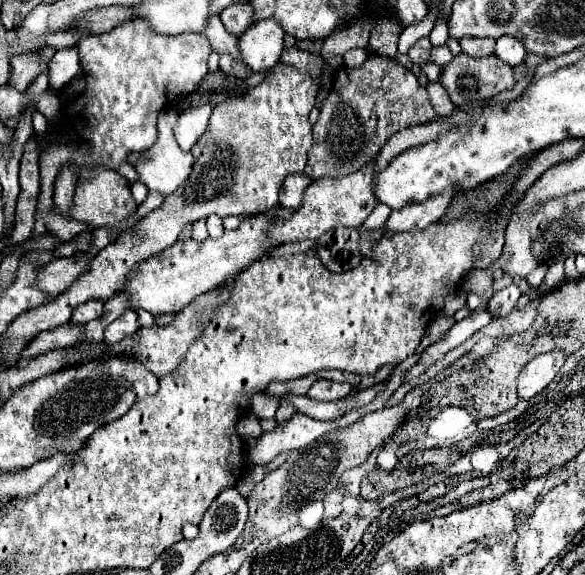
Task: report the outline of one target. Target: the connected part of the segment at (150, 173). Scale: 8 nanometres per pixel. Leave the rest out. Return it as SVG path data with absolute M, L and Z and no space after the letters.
M166 109L166 111L160 113L157 122L159 142L156 142L152 146L152 149L140 153L140 157L138 157L136 163L134 163L134 169L136 169L136 173L138 173L138 179L140 179L150 191L160 191L162 195L174 193L174 191L188 179L188 175L192 173L192 163L194 163L194 157L192 157L190 153L184 153L184 151L178 147L174 135L172 135L172 127L174 127L176 119L178 119L178 115L176 115L176 111L172 111L172 109Z

